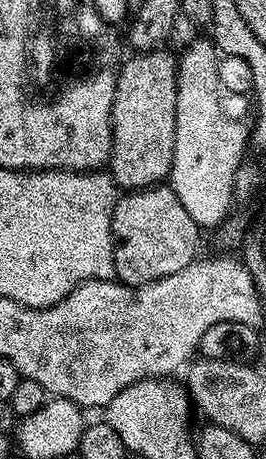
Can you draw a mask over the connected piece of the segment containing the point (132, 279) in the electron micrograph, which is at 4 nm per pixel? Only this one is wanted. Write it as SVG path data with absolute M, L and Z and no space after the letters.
M169 184L123 192L114 205L110 226L114 236L114 276L123 285L150 285L199 260L203 230L188 215L184 203L176 199L176 191Z

